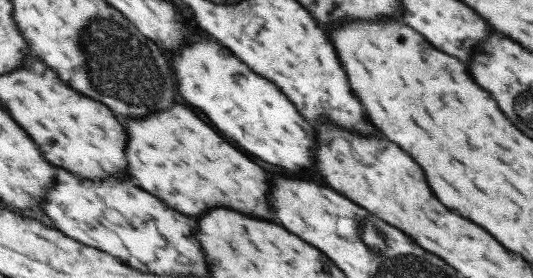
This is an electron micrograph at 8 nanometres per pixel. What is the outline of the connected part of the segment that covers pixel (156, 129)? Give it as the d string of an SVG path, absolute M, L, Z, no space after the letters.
M177 105L145 119L129 119L127 127L129 135L133 135L133 139L129 139L129 167L133 167L133 177L145 191L153 191L153 195L165 199L169 207L189 217L195 217L195 213L201 217L225 205L273 221L273 213L269 211L269 173L237 147L223 141L223 137L195 111Z

